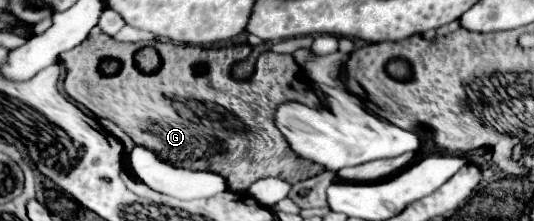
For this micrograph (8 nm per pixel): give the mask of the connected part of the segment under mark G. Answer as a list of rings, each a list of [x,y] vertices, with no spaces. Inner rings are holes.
[[[98,27],[90,31],[90,35],[74,49],[60,55],[66,65],[66,85],[64,91],[86,109],[90,109],[96,117],[108,119],[116,123],[136,145],[146,147],[160,155],[162,161],[194,169],[194,171],[214,171],[226,179],[228,189],[246,191],[254,181],[262,177],[278,177],[288,181],[290,185],[310,179],[324,171],[322,165],[314,165],[314,161],[298,157],[284,135],[274,125],[274,109],[282,101],[298,99],[306,105],[320,105],[314,91],[302,83],[302,79],[290,71],[290,67],[298,67],[292,55],[280,55],[274,51],[264,51],[254,63],[254,69],[248,73],[242,69],[242,63],[250,57],[250,45],[230,45],[230,47],[194,47],[194,45],[174,45],[174,43],[156,43],[156,51],[160,55],[160,69],[156,73],[142,73],[134,61],[134,55],[144,47],[144,43],[118,43]],[[108,59],[120,63],[116,75],[104,75],[100,65]]]

